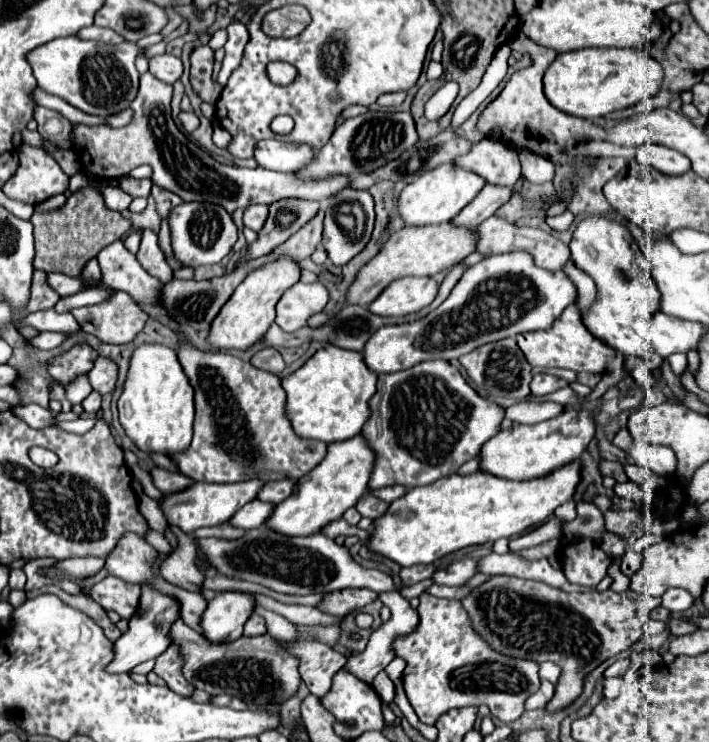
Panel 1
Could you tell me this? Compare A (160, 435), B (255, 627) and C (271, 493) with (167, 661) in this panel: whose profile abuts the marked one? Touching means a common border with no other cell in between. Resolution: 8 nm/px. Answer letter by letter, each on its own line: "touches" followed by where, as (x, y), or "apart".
A: apart
B: apart
C: apart

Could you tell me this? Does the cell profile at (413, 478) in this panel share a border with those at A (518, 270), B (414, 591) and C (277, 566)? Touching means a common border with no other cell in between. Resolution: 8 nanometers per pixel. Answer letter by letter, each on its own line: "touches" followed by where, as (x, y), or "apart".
A: touches (414, 364)
B: apart
C: apart

